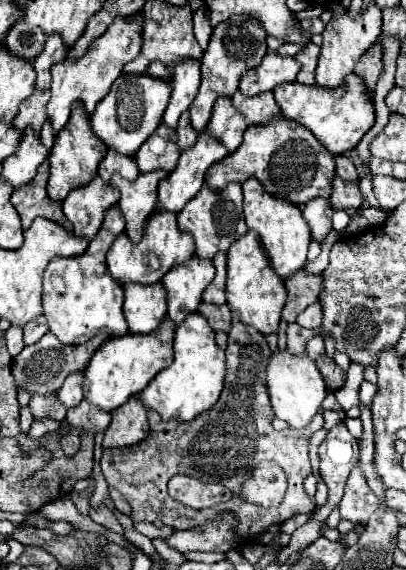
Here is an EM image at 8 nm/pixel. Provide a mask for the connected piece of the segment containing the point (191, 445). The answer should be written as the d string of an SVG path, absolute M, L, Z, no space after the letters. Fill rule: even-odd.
M232 313L232 327L230 327L230 331L228 331L228 347L226 347L226 365L228 365L228 373L226 373L226 385L224 385L224 389L222 389L222 395L220 395L220 399L218 399L218 403L210 409L210 411L206 411L206 413L202 413L200 417L196 417L194 421L190 421L190 423L182 423L182 421L178 421L178 419L170 419L170 421L164 421L162 417L158 417L158 413L156 411L148 411L148 421L150 421L150 433L148 433L148 437L144 439L144 441L140 441L140 445L132 445L132 447L128 447L128 449L104 449L104 453L102 453L102 459L100 459L100 467L102 467L102 473L104 473L104 477L106 477L106 481L108 481L108 485L110 487L116 487L122 495L124 495L124 499L130 503L130 507L132 507L132 515L130 515L130 519L134 521L134 523L142 523L142 521L148 521L148 523L156 523L156 521L160 521L162 525L170 525L170 527L174 527L174 529L192 529L192 527L196 527L196 525L202 525L204 521L208 521L208 519L214 519L216 517L216 511L234 511L236 515L238 515L238 521L240 521L240 525L238 525L238 533L242 535L242 539L254 539L260 531L264 531L264 529L268 529L270 525L274 525L274 523L282 523L282 521L286 521L286 519L290 519L290 517L294 517L294 515L298 515L298 513L312 513L314 509L316 509L316 501L314 501L314 497L310 497L310 495L306 495L306 491L304 491L304 487L302 487L302 483L304 483L304 479L306 479L306 475L310 475L310 471L312 471L312 467L310 467L310 459L308 459L308 437L310 435L314 435L322 425L324 425L324 419L322 419L322 415L318 415L306 429L302 429L302 431L276 431L274 427L272 427L272 419L274 419L274 413L272 413L272 407L270 407L270 397L268 397L268 389L266 389L266 365L268 365L268 357L270 357L270 347L268 347L268 343L266 343L266 339L264 339L264 335L262 333L258 333L254 327L248 327L248 325L244 325L242 321L240 321L240 317L236 315L236 313ZM262 459L270 459L270 461L280 461L280 465L284 467L284 471L286 471L286 475L288 475L288 491L286 491L286 497L284 497L284 501L282 501L282 505L280 507L276 507L276 509L262 509L262 507L256 507L256 505L250 505L250 503L244 503L240 497L238 497L238 493L240 493L240 489L242 489L242 483L244 483L244 479L246 479L246 475L254 469L254 465L258 463L258 461L262 461ZM238 469L242 469L244 471L244 479L240 479L238 481ZM174 475L190 475L190 477L194 477L194 479L200 479L200 481L204 481L204 483L222 483L224 487L228 487L232 493L234 493L234 499L230 499L224 507L226 509L202 509L202 511L196 511L196 509L190 509L190 507L186 507L186 505L180 505L178 501L174 501L174 499L170 499L170 495L168 495L168 489L166 489L166 483L174 477Z

